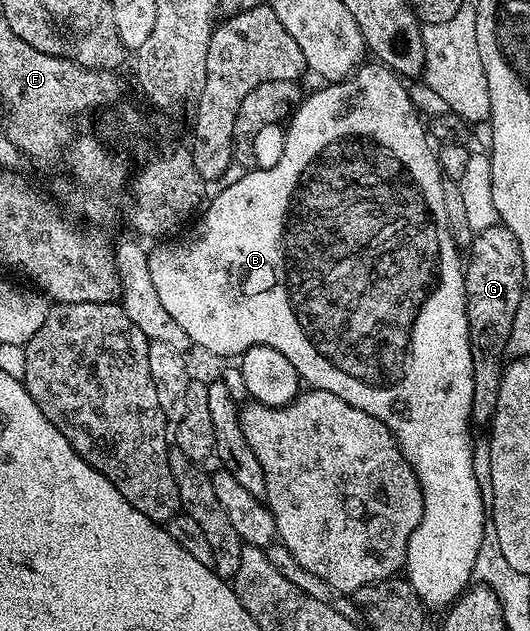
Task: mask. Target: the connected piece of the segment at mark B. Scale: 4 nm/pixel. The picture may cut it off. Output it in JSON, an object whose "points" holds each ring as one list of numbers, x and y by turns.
{"points":[[362,63,341,81,322,84,322,89,317,89,313,94,306,96,301,104,293,110,288,118,287,126,289,130,285,133,285,146,281,149,281,158,274,163,270,169,257,169,254,173,245,173,238,181,230,183,226,189,221,189,213,197,213,202,204,206,203,212,200,214,201,222,190,231,189,237,185,237,182,241,173,241,177,239,165,239,154,249,148,250,149,266,151,267,151,283,155,283,155,295,159,295,159,303,163,303,163,311,167,311,167,315,171,315,171,319,175,319,175,323,179,323,179,327,185,332,186,338,190,342,193,341,197,345,202,345,209,353,214,353,217,357,233,357,247,352,253,345,266,345,267,347,275,347,275,351,279,351,283,355,287,355,289,362,297,368,297,376,302,382,308,383,314,389,322,389,323,391,331,391,331,395,339,395,339,399,343,399,347,403,351,403,351,407,355,407,359,411,367,411,367,415,375,415,375,419,379,419,379,423,383,423,393,433,393,437,397,440,398,447,403,451,403,455,407,459,407,463,411,463,411,467,415,471,415,475,419,479,419,487,423,491,423,519,419,519,419,527,415,527,415,531,409,540,409,546,405,552,405,564,403,566,404,576,411,583,411,587,415,587,415,591,419,595,419,599,430,610,441,609,453,604,458,597,470,588,471,582,474,580,473,568,475,567,475,559,479,555,479,547,483,543,483,535,485,524,487,522,487,499,479,491,479,483,475,479,475,467,473,466,473,446,475,444,474,430,471,428,473,412,471,411,471,391,473,390,473,372,471,371,471,343,469,342,469,320,467,319,467,311,465,310,465,274,463,272,462,258,457,258,459,246,452,239,452,232,448,229,448,221,446,212,443,207,443,174,441,165,437,161,437,154,434,146,431,144,430,134,427,132,427,125,417,118,417,109,413,106,413,101,409,98,409,93,405,90,406,82,398,77,396,73,390,71,385,65,380,63]]}

